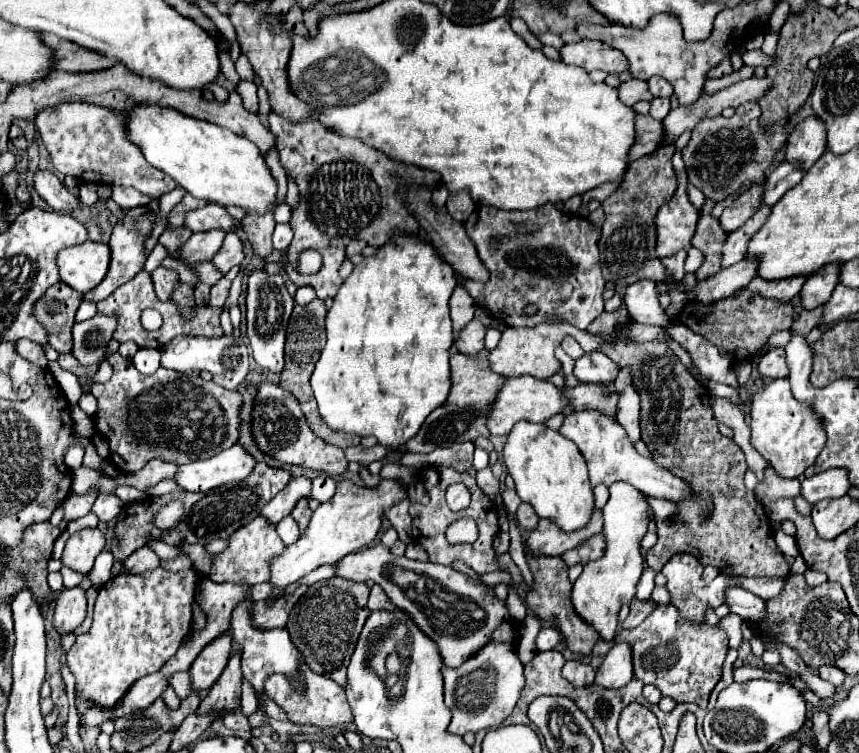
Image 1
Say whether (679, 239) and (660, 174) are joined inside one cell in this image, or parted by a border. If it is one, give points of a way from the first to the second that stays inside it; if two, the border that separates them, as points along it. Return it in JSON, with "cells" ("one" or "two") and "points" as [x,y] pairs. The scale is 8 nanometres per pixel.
{"cells":"two","points":[[662,260],[658,259],[656,251],[655,214],[662,205],[670,201],[677,189],[677,177],[671,162],[676,152],[674,144]]}

